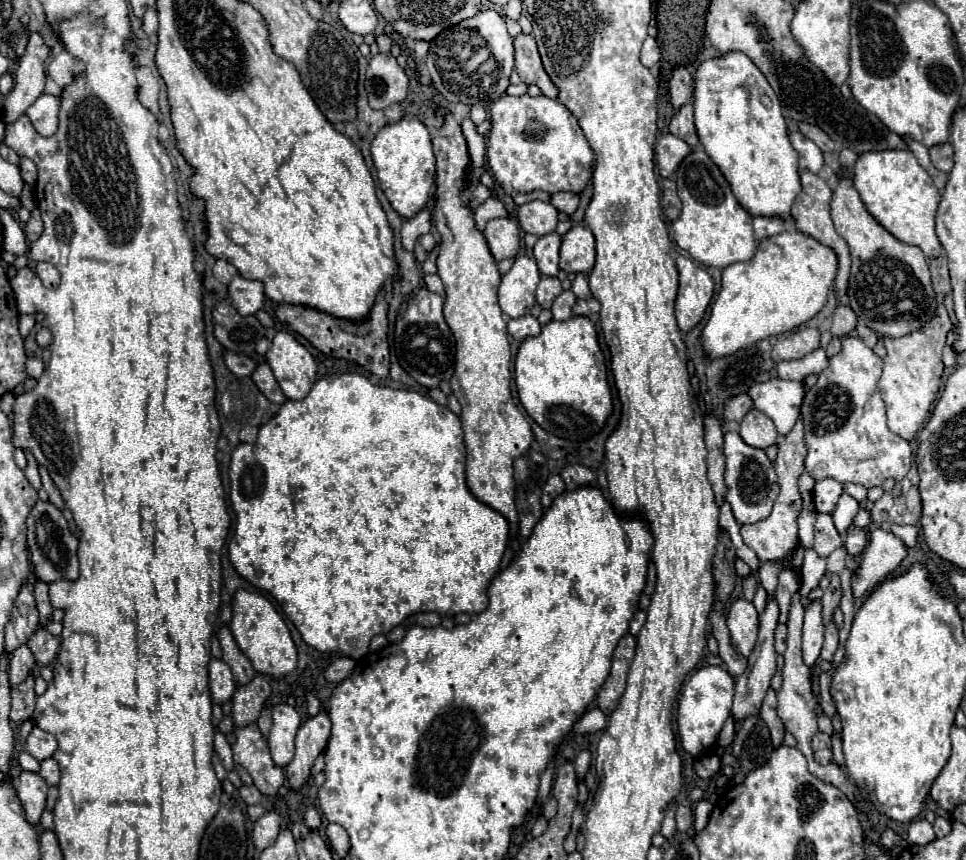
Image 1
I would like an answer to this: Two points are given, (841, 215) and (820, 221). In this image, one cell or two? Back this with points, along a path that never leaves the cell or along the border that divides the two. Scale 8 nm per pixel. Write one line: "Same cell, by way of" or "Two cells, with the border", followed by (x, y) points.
Two cells, with the border (834, 187), (831, 202), (831, 218), (836, 231), (848, 244), (852, 260), (847, 293)

